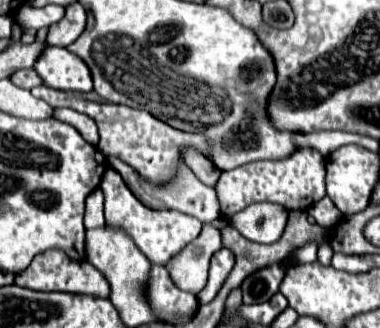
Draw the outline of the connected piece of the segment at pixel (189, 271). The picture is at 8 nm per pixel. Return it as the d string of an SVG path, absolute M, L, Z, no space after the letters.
M206 224L200 232L200 236L170 262L168 272L174 280L174 284L184 290L198 294L206 286L208 278L208 266L214 252L222 248L222 234L212 224Z

